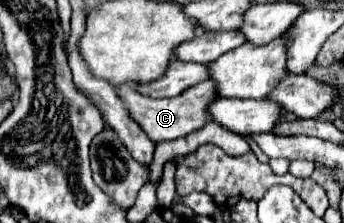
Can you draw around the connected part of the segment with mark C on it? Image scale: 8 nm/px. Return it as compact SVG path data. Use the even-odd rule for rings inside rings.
M204 80L188 90L184 90L180 96L174 98L148 98L136 92L132 84L122 84L118 90L118 96L124 100L130 116L144 128L150 140L162 142L162 140L176 140L180 136L188 136L196 130L200 130L204 124L212 120L210 116L210 104L218 98L216 96L216 82Z

